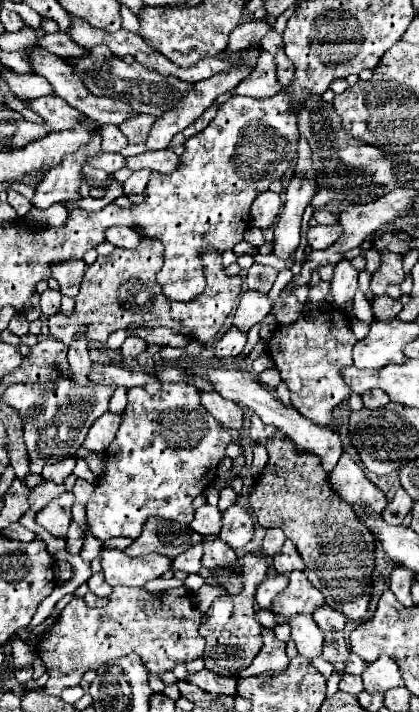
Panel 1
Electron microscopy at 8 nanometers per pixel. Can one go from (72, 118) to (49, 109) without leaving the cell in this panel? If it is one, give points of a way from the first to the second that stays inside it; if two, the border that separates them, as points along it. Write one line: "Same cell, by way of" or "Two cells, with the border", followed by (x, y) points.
Same cell, by way of (60, 111)

